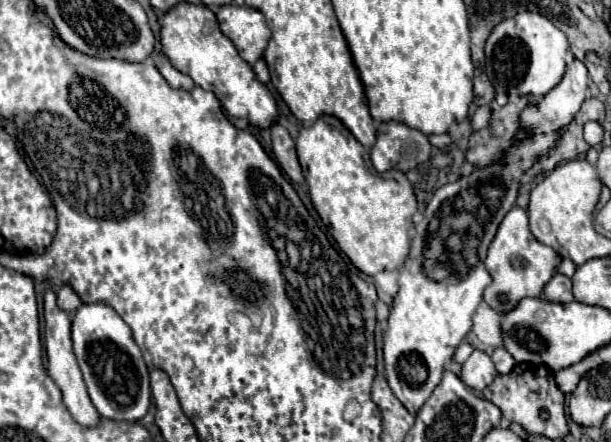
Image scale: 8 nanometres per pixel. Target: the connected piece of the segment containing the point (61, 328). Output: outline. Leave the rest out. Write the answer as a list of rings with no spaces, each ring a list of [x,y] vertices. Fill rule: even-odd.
[[[53,290],[45,292],[43,316],[45,316],[45,352],[47,352],[47,370],[49,370],[49,376],[61,388],[63,402],[65,402],[67,410],[71,412],[71,416],[75,418],[75,422],[79,422],[83,426],[95,426],[99,422],[99,412],[95,410],[95,406],[93,406],[93,402],[91,402],[91,398],[87,394],[87,388],[85,388],[85,382],[83,382],[77,358],[73,354],[71,314],[65,312],[65,310],[61,310],[57,306],[57,294]]]

